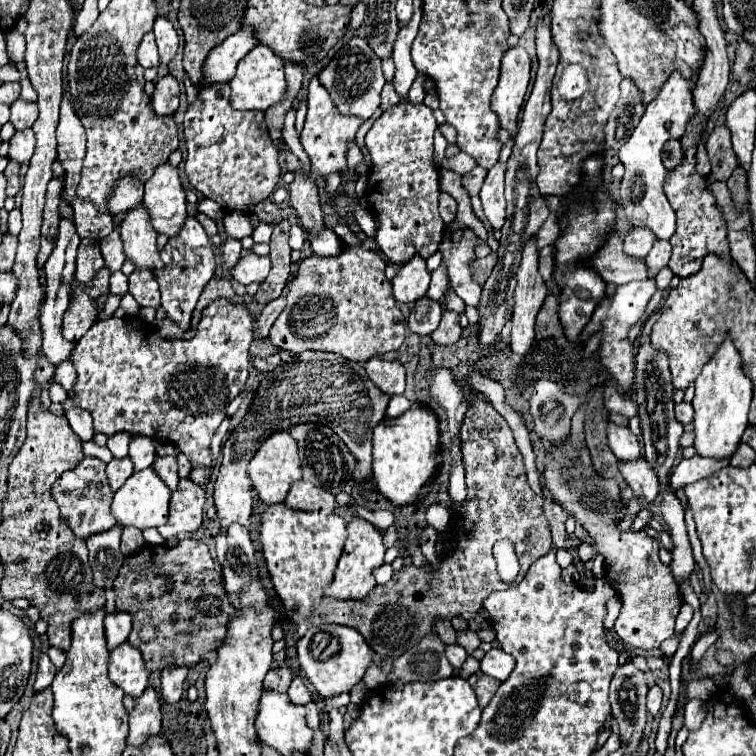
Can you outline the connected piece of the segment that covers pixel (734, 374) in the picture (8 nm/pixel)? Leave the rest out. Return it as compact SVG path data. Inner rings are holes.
M730 338L718 348L714 358L704 366L696 380L694 406L694 448L698 456L704 458L730 458L738 446L740 438L748 426L748 408L752 400L752 382L742 374L742 358L734 350Z

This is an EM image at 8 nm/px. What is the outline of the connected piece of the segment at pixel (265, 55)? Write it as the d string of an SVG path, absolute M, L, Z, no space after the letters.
M256 46L250 50L238 64L236 76L230 80L232 96L230 104L234 110L268 110L272 104L276 104L284 92L286 92L286 80L284 80L284 64L282 60L268 48L268 46Z

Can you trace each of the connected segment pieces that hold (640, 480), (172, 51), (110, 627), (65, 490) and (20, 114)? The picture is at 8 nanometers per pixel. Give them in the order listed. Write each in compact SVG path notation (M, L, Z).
M644 456L636 458L636 460L630 460L630 462L618 462L620 466L620 472L622 476L626 478L626 482L630 484L630 488L634 490L634 494L640 498L640 500L646 500L646 502L654 502L654 498L658 496L658 476L654 472L654 468L646 462Z
M158 16L156 22L154 22L154 28L152 28L154 36L156 36L156 44L158 44L158 50L160 50L160 58L162 58L162 66L168 66L168 62L176 56L176 50L178 50L178 32L174 30L172 22L164 16Z
M112 610L112 612L106 612L104 626L106 626L108 650L114 650L116 646L120 646L122 642L128 640L130 626L132 626L132 618L130 618L130 614L126 614L126 612Z
M84 458L74 470L58 478L52 494L62 510L64 520L70 524L74 534L78 534L80 538L88 538L90 534L110 530L116 524L116 518L112 516L112 510L110 510L114 494L106 482L106 464L102 460Z
M18 98L10 108L12 108L10 122L14 124L16 130L30 128L38 118L38 104L36 102L28 102L24 98Z

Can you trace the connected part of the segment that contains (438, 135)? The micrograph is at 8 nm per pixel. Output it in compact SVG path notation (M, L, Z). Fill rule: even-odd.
M437 128L434 134L434 162L436 166L440 167L443 159L445 158L445 150L448 146L443 134Z

